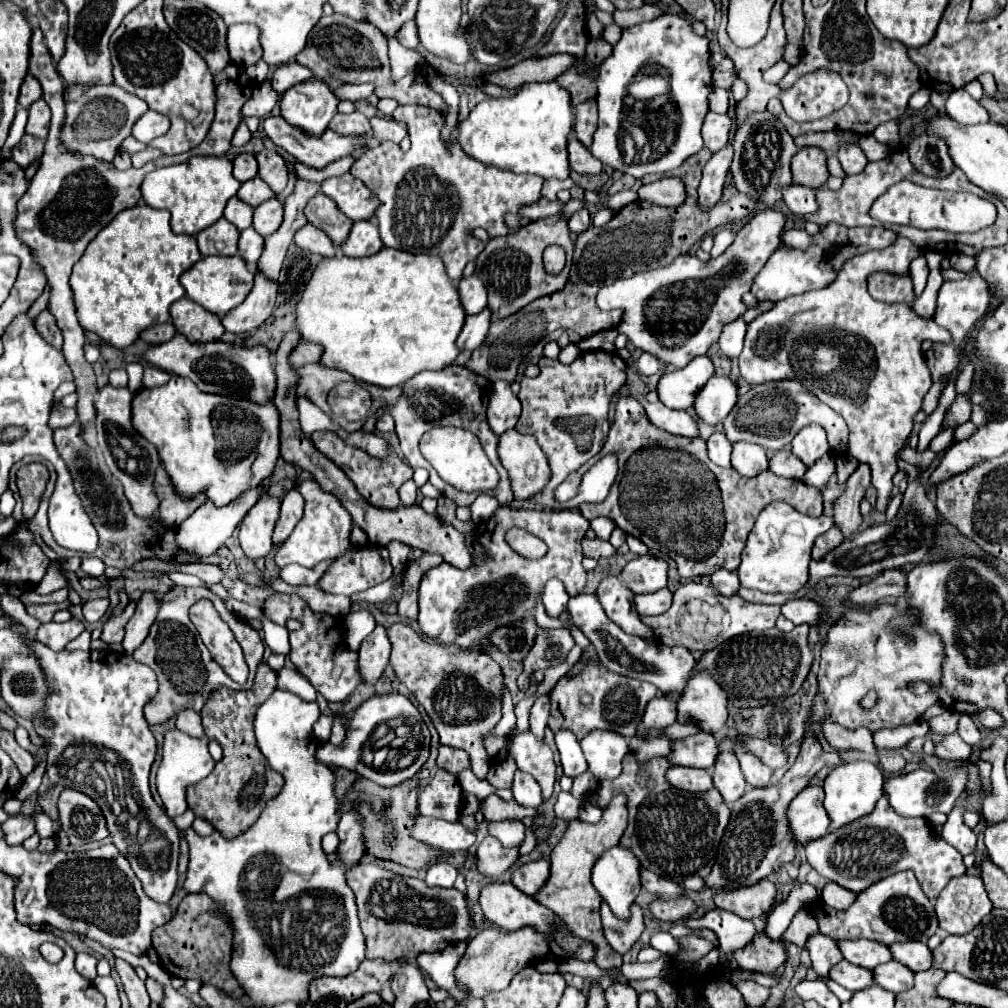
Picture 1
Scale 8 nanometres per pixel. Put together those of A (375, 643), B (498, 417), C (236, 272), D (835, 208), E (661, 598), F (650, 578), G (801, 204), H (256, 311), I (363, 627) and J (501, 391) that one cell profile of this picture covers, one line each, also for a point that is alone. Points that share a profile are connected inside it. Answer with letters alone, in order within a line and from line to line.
A
B J
C
D
E
F
G
H
I

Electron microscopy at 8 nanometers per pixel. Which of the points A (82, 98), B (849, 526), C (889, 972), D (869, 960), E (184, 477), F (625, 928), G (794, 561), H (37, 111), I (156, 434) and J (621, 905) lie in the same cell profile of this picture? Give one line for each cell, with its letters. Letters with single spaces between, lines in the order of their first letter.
A
B
C
D
E I
F
G
H
J

